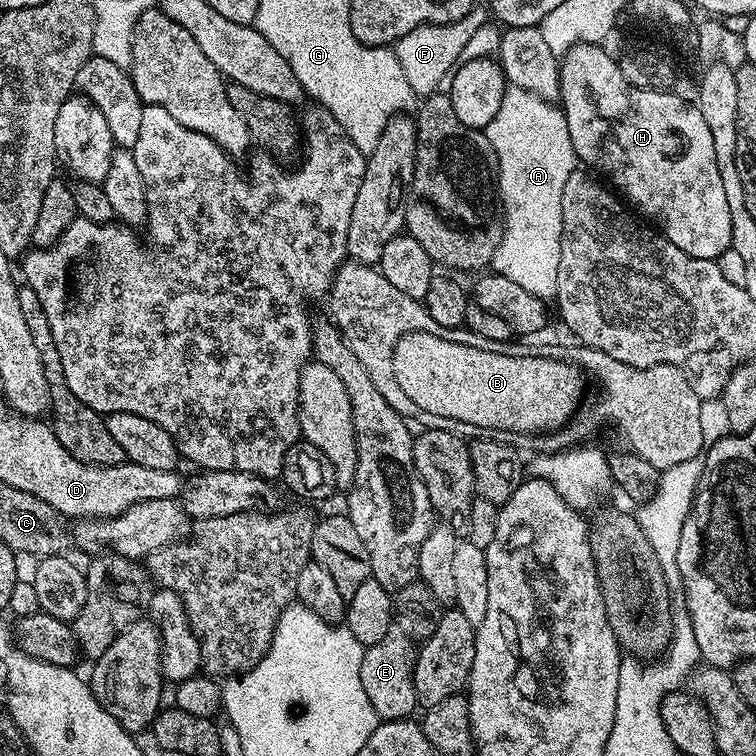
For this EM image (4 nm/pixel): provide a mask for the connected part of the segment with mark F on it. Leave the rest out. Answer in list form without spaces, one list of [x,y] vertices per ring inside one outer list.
[[[477,6],[467,12],[458,22],[450,24],[424,24],[416,28],[410,34],[404,35],[394,46],[399,65],[402,66],[403,73],[406,74],[407,81],[410,82],[411,90],[420,88],[417,97],[426,98],[430,96],[428,88],[434,93],[437,91],[432,87],[435,84],[439,89],[436,80],[444,82],[451,72],[457,67],[461,58],[465,55],[464,50],[477,39],[476,34],[485,29],[488,19],[487,9]]]

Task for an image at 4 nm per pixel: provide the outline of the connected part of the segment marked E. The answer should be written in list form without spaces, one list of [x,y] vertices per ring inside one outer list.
[[[393,626],[374,646],[365,648],[360,667],[362,690],[366,690],[366,698],[370,698],[370,706],[374,706],[381,721],[407,720],[418,708],[414,690],[417,651],[417,645],[398,626]]]

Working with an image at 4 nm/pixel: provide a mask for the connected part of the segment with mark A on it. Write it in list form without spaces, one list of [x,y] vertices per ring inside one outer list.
[[[509,87],[502,98],[502,106],[498,106],[498,114],[494,114],[491,127],[493,129],[496,128],[496,136],[494,132],[496,161],[500,163],[500,171],[504,183],[502,188],[504,233],[502,234],[502,242],[496,251],[496,259],[494,261],[495,275],[502,278],[510,278],[510,282],[516,283],[517,286],[522,286],[522,290],[526,290],[526,294],[534,294],[538,299],[545,302],[551,301],[556,294],[556,287],[558,286],[558,262],[562,258],[562,189],[566,186],[566,178],[570,178],[570,174],[577,171],[578,168],[576,151],[570,142],[570,130],[566,126],[566,118],[563,111],[555,103],[538,98],[521,88]]]

